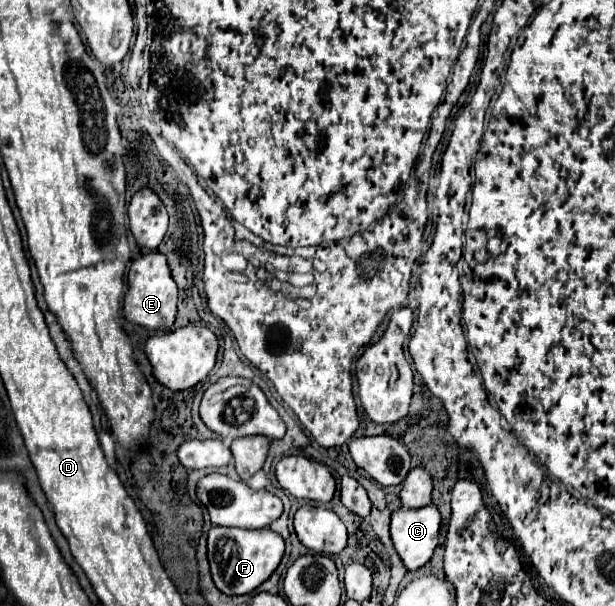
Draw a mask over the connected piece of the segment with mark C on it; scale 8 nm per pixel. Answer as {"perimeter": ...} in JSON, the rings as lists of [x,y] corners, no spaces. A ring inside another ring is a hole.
{"perimeter":[[[433,504],[417,510],[399,508],[391,514],[391,538],[407,570],[427,564],[439,544],[441,516]]]}

